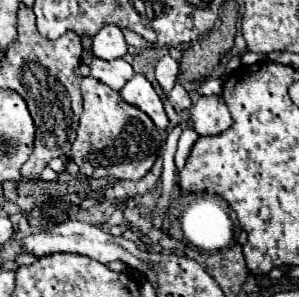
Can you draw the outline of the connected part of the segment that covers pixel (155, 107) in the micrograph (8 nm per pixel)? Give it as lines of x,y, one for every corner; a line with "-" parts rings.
134,75
126,85
124,89
120,91
122,99
126,103
132,103
136,107
140,107
152,121
154,125
164,131
168,127
168,117
166,117
166,111
164,111
164,105
158,97
158,93
154,91
152,83
144,77
144,75

